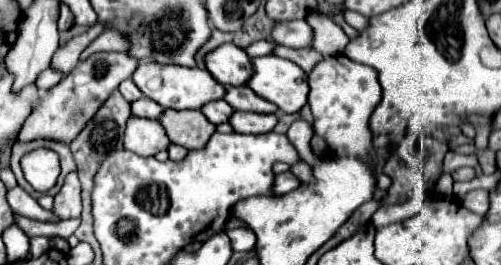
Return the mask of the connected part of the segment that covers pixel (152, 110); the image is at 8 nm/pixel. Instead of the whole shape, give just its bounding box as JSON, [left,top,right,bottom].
[131,97,163,119]

